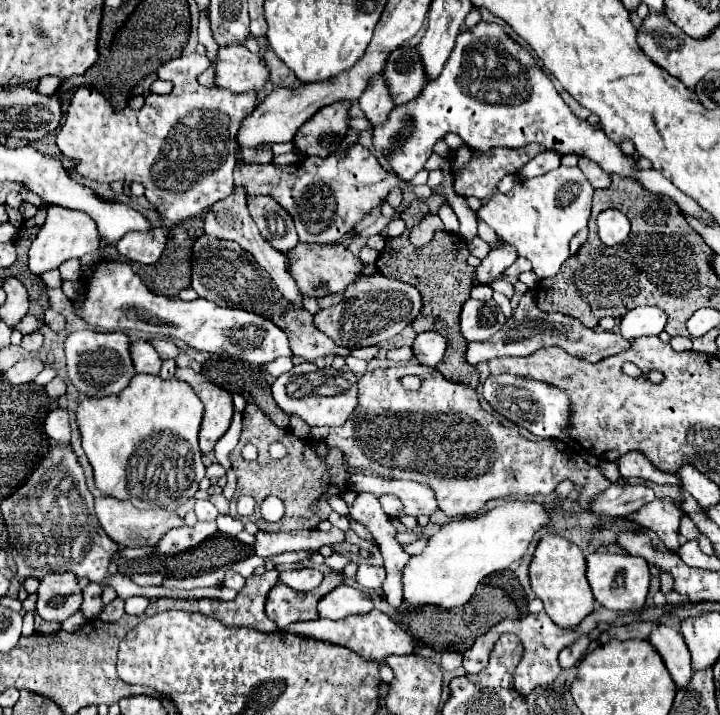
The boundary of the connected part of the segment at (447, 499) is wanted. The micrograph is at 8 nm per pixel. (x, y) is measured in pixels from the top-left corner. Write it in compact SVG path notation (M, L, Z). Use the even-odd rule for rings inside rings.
M408 364L396 368L376 368L366 372L358 380L358 406L350 414L344 426L330 428L326 438L328 446L336 446L346 452L348 466L356 470L372 470L382 478L392 480L412 480L430 486L436 492L438 506L444 514L454 518L476 516L488 500L508 498L508 496L536 496L536 494L552 494L554 488L570 480L574 486L582 488L578 496L578 506L588 510L588 502L592 502L598 494L602 494L612 482L608 482L596 466L584 462L584 458L570 446L560 440L540 440L530 442L518 434L514 428L506 428L498 422L496 416L488 414L480 402L474 388L464 382L446 380L436 368L428 368L422 364ZM406 374L416 374L422 380L422 388L418 392L408 392L400 384L400 378Z

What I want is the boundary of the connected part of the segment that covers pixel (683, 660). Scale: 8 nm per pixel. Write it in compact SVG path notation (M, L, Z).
M660 624L658 628L652 630L650 644L662 656L676 688L688 686L690 678L692 678L692 660L690 660L690 652L688 652L688 646L686 646L682 634L674 628Z

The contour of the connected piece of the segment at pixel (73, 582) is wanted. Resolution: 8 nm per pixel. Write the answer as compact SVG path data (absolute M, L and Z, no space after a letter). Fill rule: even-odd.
M72 572L48 574L42 578L38 588L38 614L44 620L62 624L74 612L80 610L82 590Z

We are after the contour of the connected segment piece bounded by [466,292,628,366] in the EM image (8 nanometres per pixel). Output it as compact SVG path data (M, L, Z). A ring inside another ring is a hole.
M526 292L522 296L518 308L514 310L512 318L506 320L504 328L500 328L500 332L496 332L496 336L492 336L484 342L470 342L466 358L470 364L476 366L480 360L492 360L492 358L500 358L500 356L528 356L540 348L550 348L550 346L560 346L568 354L584 358L588 362L600 362L608 356L614 356L622 350L626 350L628 340L616 332L596 332L596 330L584 328L584 324L580 320L560 314L560 312L556 312L556 314L542 312L536 306L534 294Z

